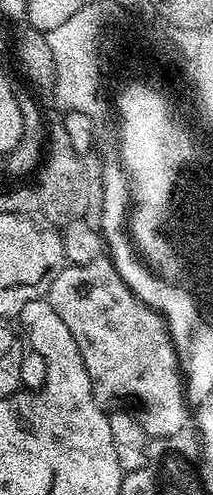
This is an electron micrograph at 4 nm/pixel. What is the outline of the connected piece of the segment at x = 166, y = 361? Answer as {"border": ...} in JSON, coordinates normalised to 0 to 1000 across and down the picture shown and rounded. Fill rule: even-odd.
{"border":[[[488,517],[418,525],[408,533],[300,535],[296,545],[268,549],[249,574],[230,574],[211,600],[249,630],[268,630],[268,638],[286,638],[286,648],[324,661],[343,687],[362,687],[362,703],[380,703],[380,727],[399,727],[399,752],[418,752],[437,800],[469,820],[596,822],[648,832],[671,871],[709,885],[812,881],[883,867],[887,822],[869,802],[864,762],[840,745],[831,711],[784,667],[784,653],[765,636],[685,618],[592,578],[516,521]]]}

